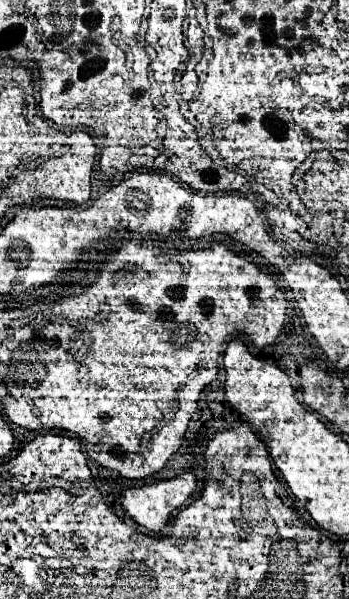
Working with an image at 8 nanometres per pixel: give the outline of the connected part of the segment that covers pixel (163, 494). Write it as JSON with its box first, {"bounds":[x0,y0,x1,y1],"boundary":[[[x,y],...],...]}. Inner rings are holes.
{"bounds":[121,472,195,534],"boundary":[[[185,472],[181,476],[159,480],[153,484],[135,486],[121,492],[121,506],[123,510],[149,532],[159,534],[169,514],[179,508],[195,490],[195,476]]]}

